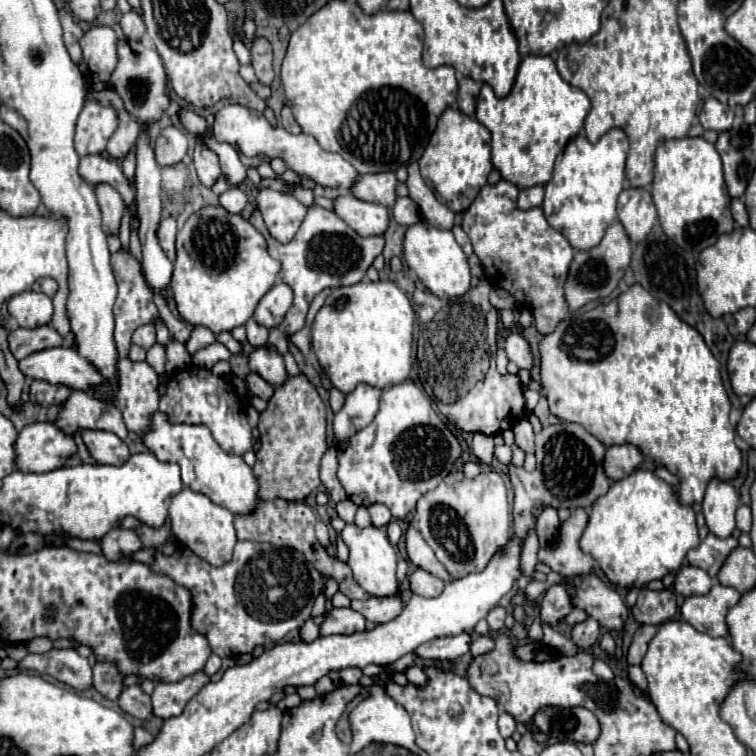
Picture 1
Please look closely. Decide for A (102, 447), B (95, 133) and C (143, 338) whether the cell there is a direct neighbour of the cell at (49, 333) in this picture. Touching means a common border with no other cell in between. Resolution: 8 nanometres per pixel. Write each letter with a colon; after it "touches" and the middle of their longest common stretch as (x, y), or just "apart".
A: apart
B: apart
C: apart

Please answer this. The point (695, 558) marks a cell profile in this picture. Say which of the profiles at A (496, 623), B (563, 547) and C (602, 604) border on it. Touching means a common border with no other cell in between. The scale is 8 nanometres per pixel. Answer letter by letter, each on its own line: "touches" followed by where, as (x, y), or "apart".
A: apart
B: apart
C: apart

